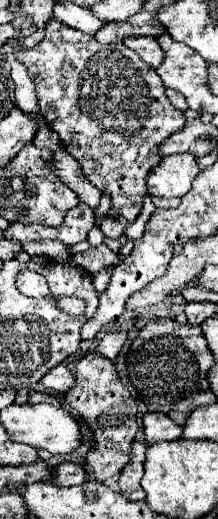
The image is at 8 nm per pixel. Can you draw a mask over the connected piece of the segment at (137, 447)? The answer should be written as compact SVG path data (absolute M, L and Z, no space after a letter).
M132 442L132 460L130 464L122 470L118 486L120 486L120 494L128 500L144 500L144 488L140 486L142 474L144 474L144 452L146 446L140 442Z

